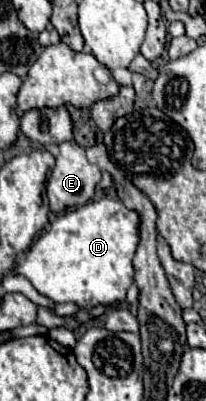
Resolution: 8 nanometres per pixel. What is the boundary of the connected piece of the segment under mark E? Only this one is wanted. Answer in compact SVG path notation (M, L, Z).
M62 143L56 165L48 177L46 191L54 213L88 203L94 197L94 187L100 181L100 169L86 159L82 147Z

